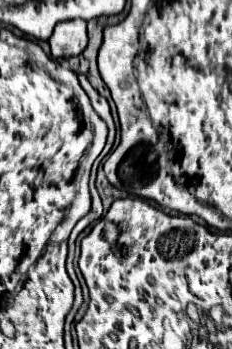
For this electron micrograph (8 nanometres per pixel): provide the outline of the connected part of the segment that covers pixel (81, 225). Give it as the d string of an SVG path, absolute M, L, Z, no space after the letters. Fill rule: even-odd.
M91 186L91 196L93 196L93 204L91 204L91 210L75 224L75 228L73 228L73 232L71 232L71 238L69 238L69 242L75 242L75 238L91 224L91 222L95 222L95 220L99 220L101 218L101 214L103 214L103 206L101 206L101 198L99 198L99 194L97 194L97 190Z

